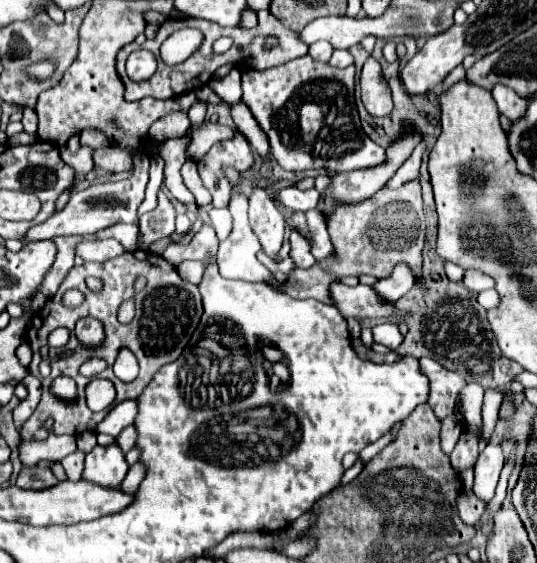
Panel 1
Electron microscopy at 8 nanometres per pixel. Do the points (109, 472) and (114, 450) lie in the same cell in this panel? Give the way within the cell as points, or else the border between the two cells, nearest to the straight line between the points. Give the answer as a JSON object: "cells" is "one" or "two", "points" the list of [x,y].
{"cells":"one","points":[[113,461]]}

